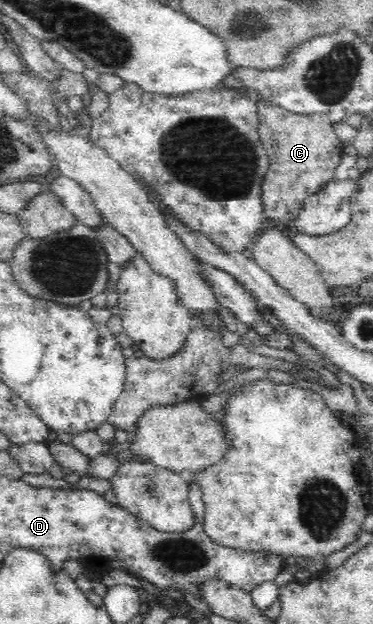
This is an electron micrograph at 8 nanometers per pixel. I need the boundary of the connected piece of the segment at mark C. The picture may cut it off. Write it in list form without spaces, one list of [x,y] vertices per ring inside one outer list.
[[[259,100],[259,134],[268,154],[268,166],[260,184],[260,199],[267,228],[287,228],[296,219],[305,200],[334,176],[343,158],[345,144],[333,129],[329,113],[298,113],[275,101]]]

